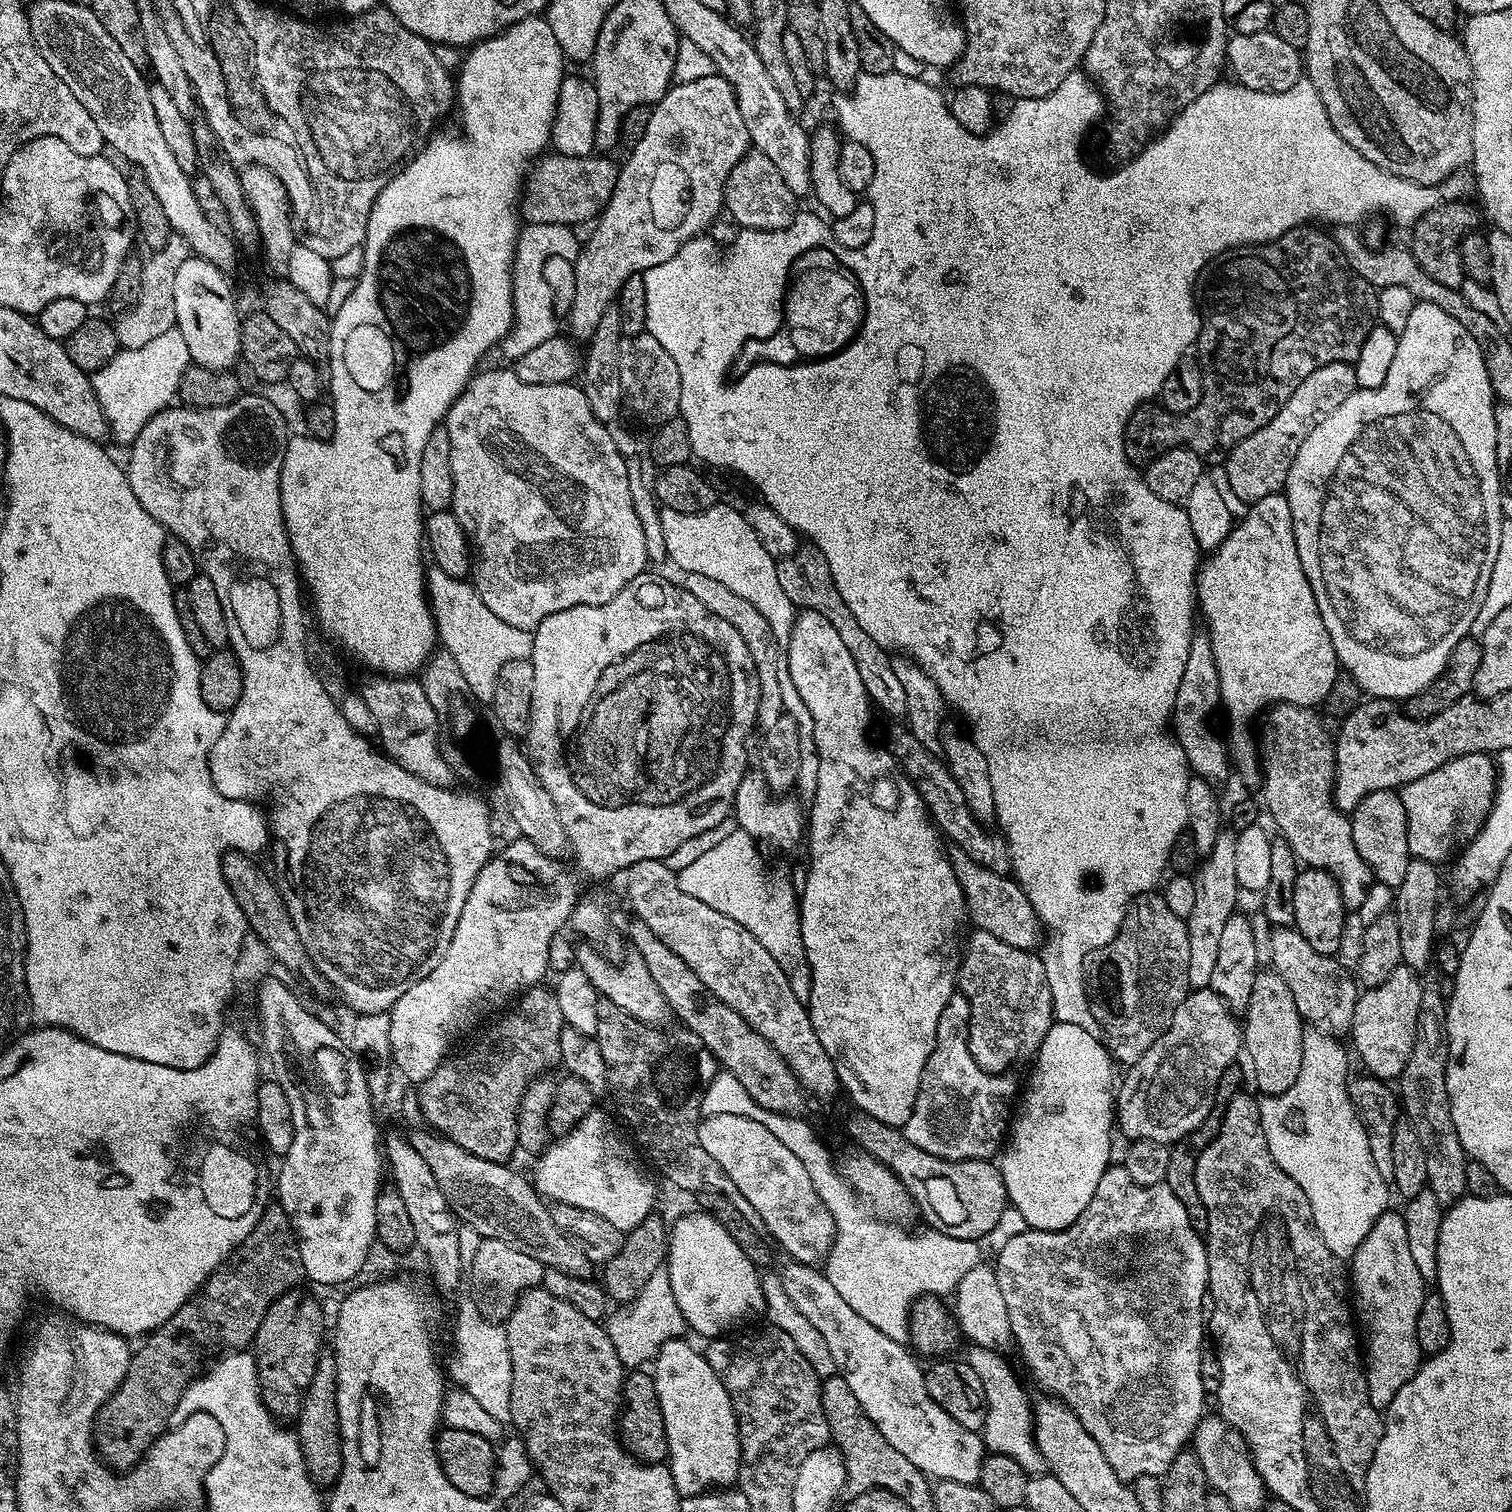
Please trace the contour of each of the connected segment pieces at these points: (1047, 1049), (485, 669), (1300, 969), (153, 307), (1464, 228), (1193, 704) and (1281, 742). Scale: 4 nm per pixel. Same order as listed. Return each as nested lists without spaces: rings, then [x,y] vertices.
[[[1056,1022],[1046,1034],[1039,1052],[1034,1057],[1034,1063],[1036,1063],[1036,1069],[1032,1072],[1032,1081],[1029,1082],[1028,1089],[1024,1092],[1020,1113],[1017,1116],[1015,1113],[1014,1119],[1011,1121],[1010,1131],[1007,1133],[1006,1143],[1003,1145],[1002,1155],[998,1160],[998,1167],[1006,1182],[1009,1205],[1021,1212],[1022,1218],[1026,1218],[1029,1229],[1037,1228],[1043,1232],[1057,1232],[1070,1226],[1080,1217],[1082,1210],[1086,1210],[1086,1206],[1090,1206],[1090,1198],[1094,1198],[1094,1194],[1098,1190],[1098,1182],[1102,1182],[1102,1174],[1110,1166],[1111,1160],[1108,1159],[1112,1156],[1112,1128],[1114,1132],[1114,1080],[1112,1084],[1114,1061],[1112,1053],[1108,1051],[1105,1041],[1100,1036],[1086,1034],[1086,1030],[1082,1030],[1082,1026],[1070,1026]]]
[[[432,566],[426,572],[426,595],[430,601],[432,618],[436,621],[436,634],[443,651],[449,652],[466,678],[472,696],[484,706],[491,705],[494,678],[502,666],[511,660],[526,660],[532,655],[532,632],[526,628],[502,622],[476,592],[475,583],[451,577],[444,570]]]
[[[1295,926],[1273,927],[1270,932],[1266,956],[1272,959],[1271,971],[1280,975],[1286,986],[1290,986],[1290,994],[1294,994],[1294,1006],[1298,1006],[1301,1016],[1329,1033],[1347,1033],[1352,1027],[1358,995],[1358,984],[1353,973],[1349,969],[1348,973],[1340,964],[1332,964],[1336,962],[1330,962],[1329,957],[1318,954],[1318,950],[1310,947],[1310,942],[1302,938]]]
[[[172,234],[166,246],[153,251],[142,264],[142,286],[138,290],[138,298],[119,316],[115,317],[114,327],[121,348],[138,350],[138,346],[146,346],[154,338],[166,334],[166,330],[175,328],[174,314],[174,274],[178,274],[178,266],[188,259],[190,249],[188,243],[178,235]]]
[[[1454,199],[1441,203],[1437,208],[1424,213],[1410,228],[1412,233],[1410,251],[1418,266],[1422,266],[1422,270],[1426,270],[1426,274],[1430,274],[1434,282],[1442,282],[1442,286],[1450,286],[1454,289],[1459,289],[1460,284],[1466,279],[1460,257],[1462,238],[1481,227],[1481,209],[1477,205],[1476,209],[1474,205],[1468,203],[1467,199]]]
[[[1193,635],[1192,641],[1190,642],[1190,654],[1186,658],[1186,668],[1182,670],[1182,682],[1178,682],[1176,707],[1172,709],[1172,719],[1170,721],[1170,724],[1171,727],[1174,729],[1174,735],[1176,737],[1177,744],[1180,744],[1182,746],[1182,750],[1186,754],[1189,769],[1191,769],[1191,771],[1195,773],[1195,775],[1202,777],[1203,780],[1207,782],[1207,784],[1211,784],[1213,786],[1220,786],[1220,783],[1222,783],[1223,780],[1227,778],[1228,772],[1230,776],[1230,757],[1228,755],[1228,745],[1226,743],[1225,737],[1221,735],[1221,733],[1220,736],[1218,733],[1216,733],[1216,711],[1219,713],[1221,711],[1221,708],[1222,705],[1220,702],[1220,683],[1218,682],[1218,666],[1214,666],[1214,650],[1210,646],[1210,642],[1208,641],[1207,635]]]
[[[1273,704],[1267,709],[1266,715],[1263,717],[1263,720],[1265,719],[1264,729],[1258,732],[1258,756],[1262,761],[1262,784],[1264,780],[1264,800],[1262,799],[1262,804],[1266,809],[1267,815],[1268,812],[1272,815],[1272,820],[1276,823],[1276,832],[1291,846],[1297,861],[1299,861],[1301,865],[1317,868],[1323,872],[1329,872],[1338,882],[1340,893],[1344,899],[1345,909],[1359,910],[1366,900],[1368,889],[1371,888],[1374,883],[1372,868],[1364,861],[1362,854],[1358,854],[1358,846],[1354,846],[1351,819],[1336,806],[1334,799],[1334,781],[1336,779],[1336,746],[1334,736],[1331,731],[1328,733],[1327,726],[1324,725],[1314,713],[1315,711],[1313,711],[1312,708],[1299,708],[1297,704]]]

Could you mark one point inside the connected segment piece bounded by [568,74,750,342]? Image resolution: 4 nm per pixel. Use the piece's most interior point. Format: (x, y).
(670, 190)

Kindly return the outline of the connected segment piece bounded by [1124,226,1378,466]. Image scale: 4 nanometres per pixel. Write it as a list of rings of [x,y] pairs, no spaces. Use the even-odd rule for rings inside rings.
[[[1301,226],[1280,235],[1277,240],[1256,242],[1242,248],[1228,248],[1216,255],[1201,270],[1194,285],[1194,295],[1202,323],[1194,348],[1195,351],[1200,351],[1198,363],[1204,370],[1204,393],[1198,406],[1194,406],[1194,410],[1189,412],[1174,414],[1170,410],[1161,408],[1156,402],[1141,404],[1140,407],[1132,409],[1132,416],[1124,425],[1124,449],[1126,450],[1126,458],[1133,466],[1147,466],[1156,457],[1163,452],[1170,451],[1171,448],[1185,448],[1198,454],[1198,458],[1209,465],[1216,463],[1219,465],[1227,457],[1229,450],[1238,442],[1242,442],[1242,438],[1254,434],[1254,430],[1262,430],[1262,426],[1266,426],[1266,422],[1270,422],[1270,418],[1274,418],[1274,414],[1278,414],[1278,410],[1282,410],[1286,398],[1290,398],[1290,394],[1294,394],[1294,390],[1298,390],[1298,382],[1302,382],[1308,375],[1314,374],[1314,370],[1318,370],[1318,366],[1326,366],[1330,362],[1346,362],[1347,364],[1355,362],[1362,350],[1362,342],[1366,342],[1366,334],[1370,334],[1370,330],[1377,327],[1378,324],[1376,319],[1378,292],[1370,282],[1366,282],[1366,278],[1362,278],[1362,274],[1358,274],[1352,269],[1348,259],[1340,253],[1340,247],[1337,246],[1335,239],[1329,233],[1327,236],[1326,233],[1319,232],[1316,228],[1319,227]]]

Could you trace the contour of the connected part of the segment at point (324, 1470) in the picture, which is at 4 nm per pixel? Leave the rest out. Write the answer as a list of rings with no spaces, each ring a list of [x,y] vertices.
[[[321,1351],[318,1366],[314,1366],[314,1378],[310,1378],[310,1386],[304,1395],[299,1417],[294,1424],[294,1431],[300,1440],[302,1458],[306,1462],[309,1478],[321,1489],[331,1489],[342,1470],[336,1357],[331,1351]]]

